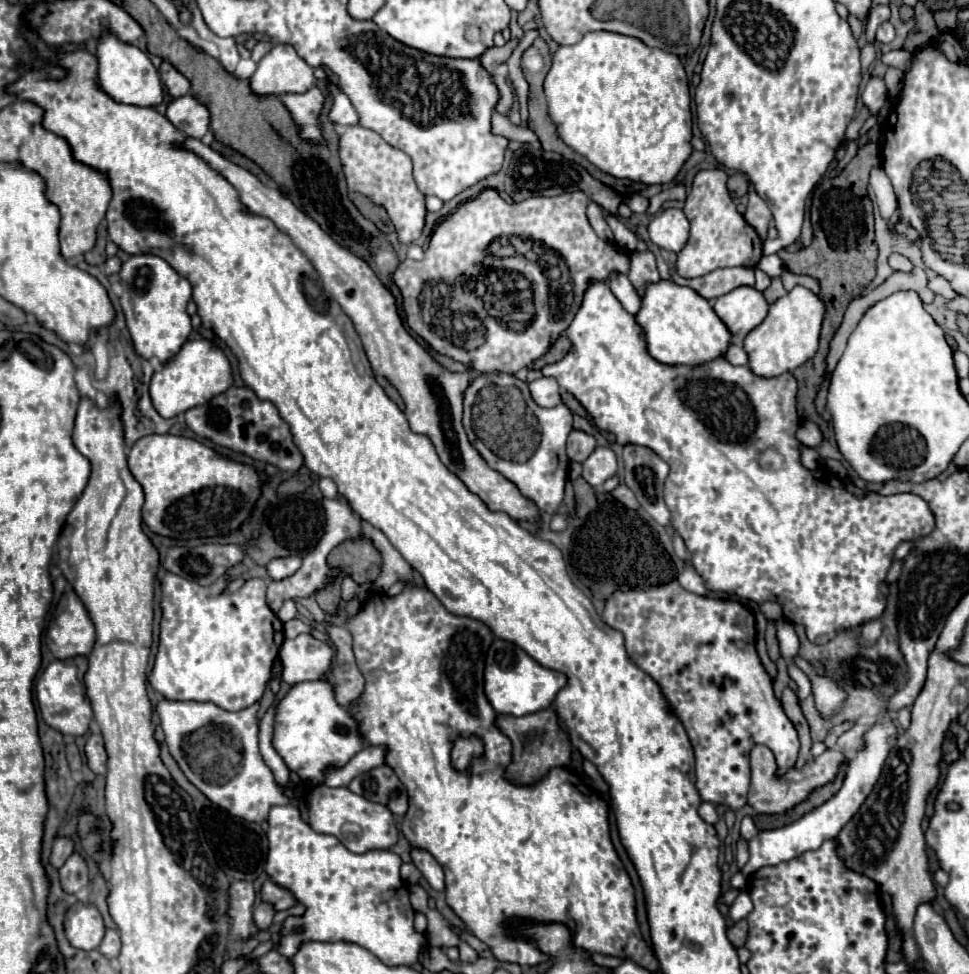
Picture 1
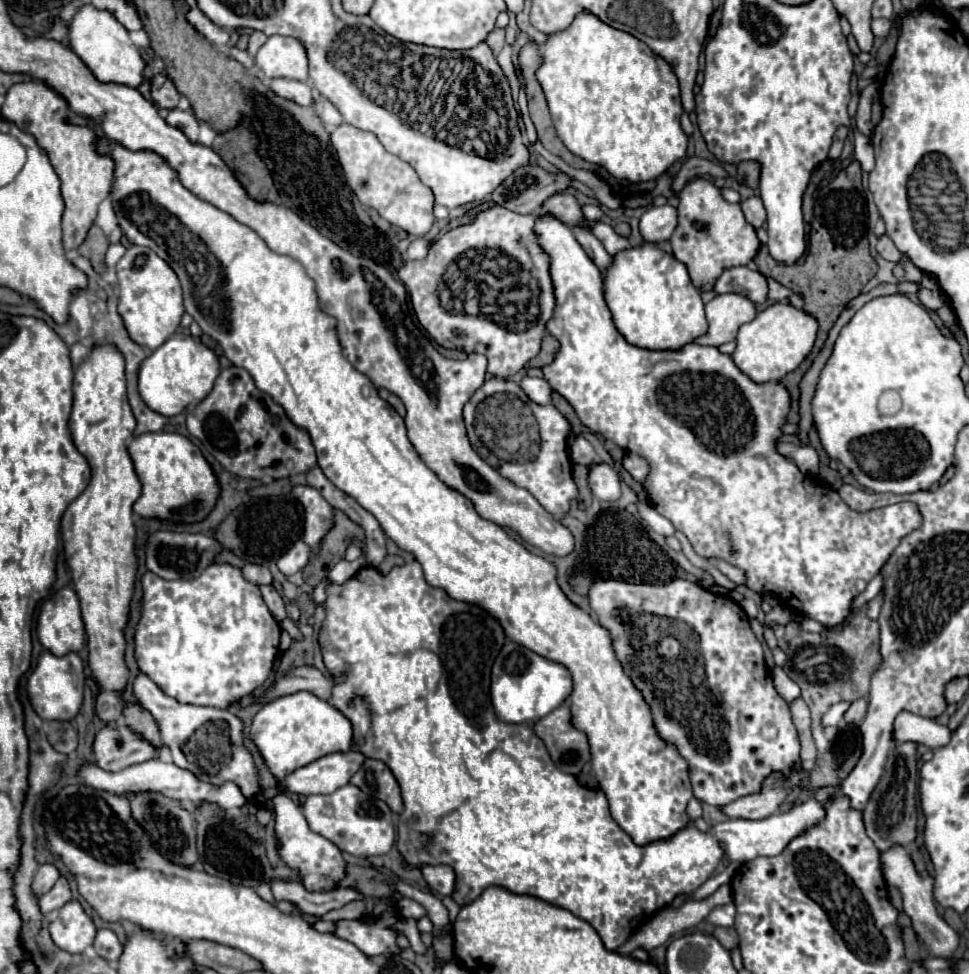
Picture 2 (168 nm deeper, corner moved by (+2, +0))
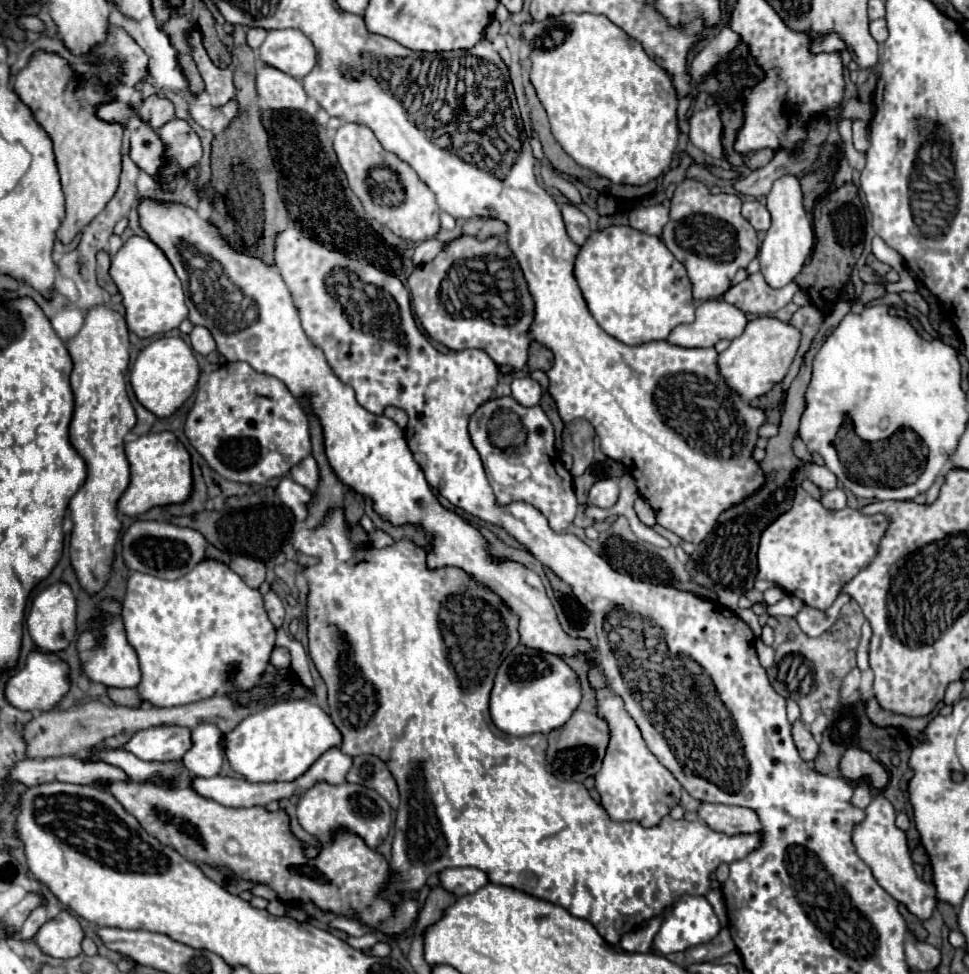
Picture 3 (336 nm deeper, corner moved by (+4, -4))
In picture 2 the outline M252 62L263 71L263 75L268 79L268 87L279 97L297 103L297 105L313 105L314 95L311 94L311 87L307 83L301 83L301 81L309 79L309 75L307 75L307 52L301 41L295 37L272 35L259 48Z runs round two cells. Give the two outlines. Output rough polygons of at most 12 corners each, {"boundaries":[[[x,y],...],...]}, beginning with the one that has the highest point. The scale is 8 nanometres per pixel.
{"boundaries":[[[272,35],[252,62],[270,79],[307,81],[307,52]],[[278,78],[267,84],[275,94],[302,106],[312,106],[307,83]]]}

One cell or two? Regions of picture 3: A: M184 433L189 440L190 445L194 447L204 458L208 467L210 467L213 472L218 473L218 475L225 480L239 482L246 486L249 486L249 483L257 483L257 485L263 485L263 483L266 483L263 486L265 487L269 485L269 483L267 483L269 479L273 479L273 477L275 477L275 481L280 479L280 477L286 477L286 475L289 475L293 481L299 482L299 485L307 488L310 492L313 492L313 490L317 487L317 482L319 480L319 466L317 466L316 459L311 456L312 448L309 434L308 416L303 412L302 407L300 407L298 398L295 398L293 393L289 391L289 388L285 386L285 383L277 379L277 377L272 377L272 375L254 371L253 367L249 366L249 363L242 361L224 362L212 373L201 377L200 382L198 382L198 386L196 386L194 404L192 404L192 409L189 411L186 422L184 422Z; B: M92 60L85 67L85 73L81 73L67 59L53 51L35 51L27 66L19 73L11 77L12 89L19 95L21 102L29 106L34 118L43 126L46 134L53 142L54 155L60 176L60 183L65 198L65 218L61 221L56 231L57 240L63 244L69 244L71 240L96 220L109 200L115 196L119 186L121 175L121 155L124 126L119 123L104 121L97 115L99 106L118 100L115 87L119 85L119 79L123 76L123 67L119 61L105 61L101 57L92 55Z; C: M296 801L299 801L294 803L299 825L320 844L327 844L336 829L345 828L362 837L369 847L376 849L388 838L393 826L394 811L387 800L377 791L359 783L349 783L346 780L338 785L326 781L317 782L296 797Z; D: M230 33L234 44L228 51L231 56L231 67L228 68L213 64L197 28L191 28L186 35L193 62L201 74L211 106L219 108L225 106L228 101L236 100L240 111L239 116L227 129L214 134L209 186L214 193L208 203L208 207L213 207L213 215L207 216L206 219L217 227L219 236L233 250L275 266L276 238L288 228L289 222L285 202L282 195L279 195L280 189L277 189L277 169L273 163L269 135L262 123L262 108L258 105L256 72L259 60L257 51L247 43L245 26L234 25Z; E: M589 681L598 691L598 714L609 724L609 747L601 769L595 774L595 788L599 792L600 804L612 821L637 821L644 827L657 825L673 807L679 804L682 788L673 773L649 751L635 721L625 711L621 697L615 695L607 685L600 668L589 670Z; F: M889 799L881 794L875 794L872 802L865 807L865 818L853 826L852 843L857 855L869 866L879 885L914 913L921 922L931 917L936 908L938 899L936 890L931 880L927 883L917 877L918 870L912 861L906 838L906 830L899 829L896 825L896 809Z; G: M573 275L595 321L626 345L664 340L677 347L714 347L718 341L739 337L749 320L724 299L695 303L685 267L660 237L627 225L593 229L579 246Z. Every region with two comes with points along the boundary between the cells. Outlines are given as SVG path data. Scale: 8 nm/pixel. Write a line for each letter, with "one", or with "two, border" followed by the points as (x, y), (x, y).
A: two, border (310, 456), (305, 456), (288, 471), (288, 474)
B: one
C: one
D: two, border (232, 66), (231, 77), (235, 89), (235, 99)
E: one
F: one
G: two, border (697, 303), (694, 308), (694, 319), (691, 322), (678, 324), (663, 339)

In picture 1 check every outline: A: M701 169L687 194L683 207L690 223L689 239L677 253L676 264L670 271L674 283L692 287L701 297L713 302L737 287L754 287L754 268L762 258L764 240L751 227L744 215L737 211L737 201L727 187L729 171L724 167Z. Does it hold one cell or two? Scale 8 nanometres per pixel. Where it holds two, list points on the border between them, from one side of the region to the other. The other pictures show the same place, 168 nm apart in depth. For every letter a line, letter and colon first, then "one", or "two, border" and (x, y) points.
A: two, border (753, 268), (751, 266), (724, 266), (694, 278), (685, 278), (673, 270)

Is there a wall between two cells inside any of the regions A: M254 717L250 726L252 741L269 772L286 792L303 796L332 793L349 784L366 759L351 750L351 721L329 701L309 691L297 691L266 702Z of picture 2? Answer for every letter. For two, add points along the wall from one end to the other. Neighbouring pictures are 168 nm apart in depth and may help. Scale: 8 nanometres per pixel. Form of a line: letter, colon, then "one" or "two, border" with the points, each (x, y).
A: two, border (350, 750), (325, 754), (291, 771), (278, 781)

